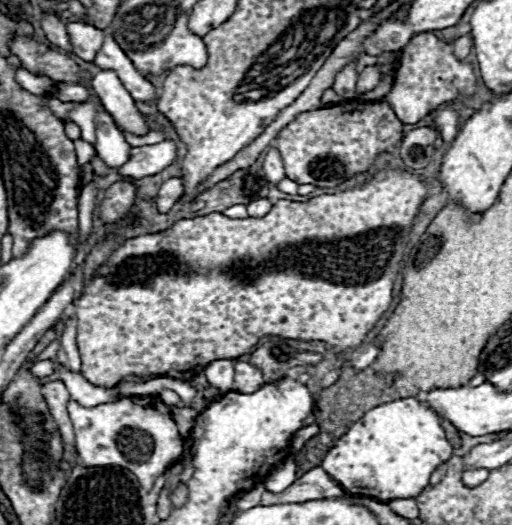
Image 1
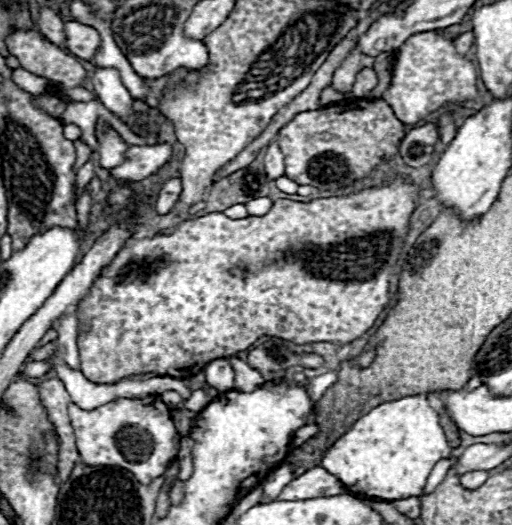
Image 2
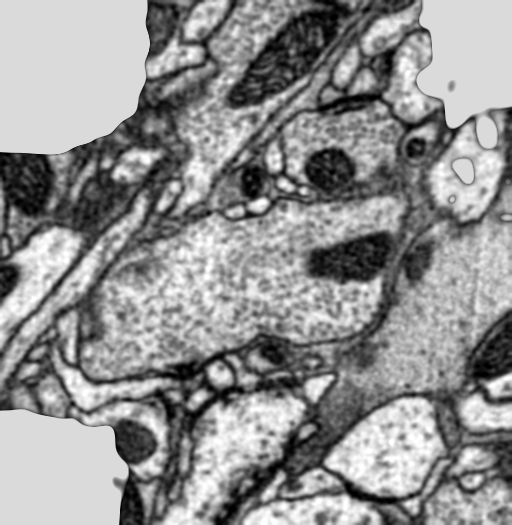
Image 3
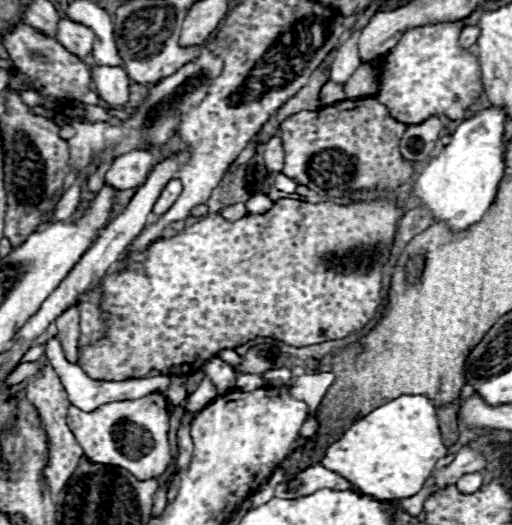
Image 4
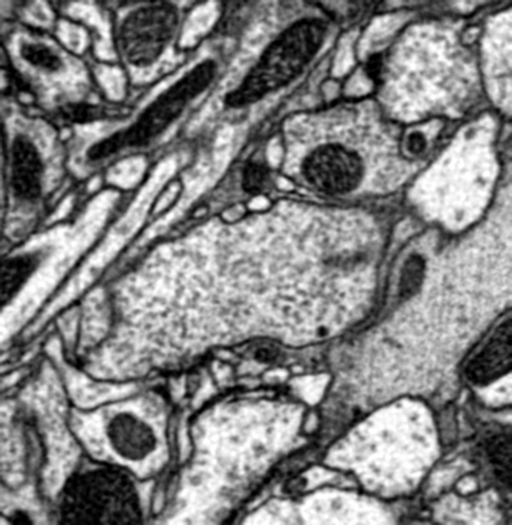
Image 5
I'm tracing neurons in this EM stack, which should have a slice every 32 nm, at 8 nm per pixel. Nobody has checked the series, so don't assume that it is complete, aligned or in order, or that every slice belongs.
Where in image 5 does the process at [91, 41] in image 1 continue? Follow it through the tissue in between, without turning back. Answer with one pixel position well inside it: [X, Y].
[77, 39]

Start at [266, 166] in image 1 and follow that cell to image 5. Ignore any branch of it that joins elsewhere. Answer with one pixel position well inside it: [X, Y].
[275, 149]

